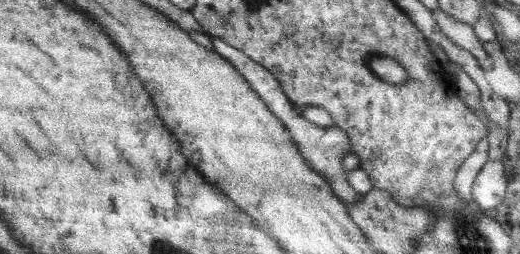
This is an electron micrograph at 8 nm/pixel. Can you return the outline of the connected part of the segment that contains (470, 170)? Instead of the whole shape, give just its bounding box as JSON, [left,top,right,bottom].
[455,137,488,201]

